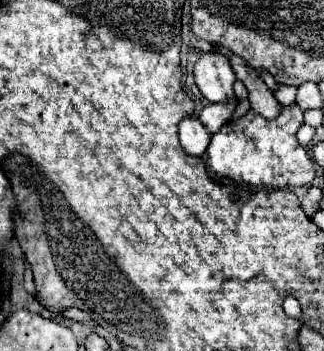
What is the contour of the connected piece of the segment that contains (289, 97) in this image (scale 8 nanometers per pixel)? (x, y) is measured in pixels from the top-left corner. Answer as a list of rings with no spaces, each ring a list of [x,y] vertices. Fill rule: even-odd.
[[[279,83],[277,89],[273,91],[273,95],[275,95],[275,99],[277,99],[281,105],[293,105],[293,103],[295,103],[295,95],[297,95],[297,87]]]

